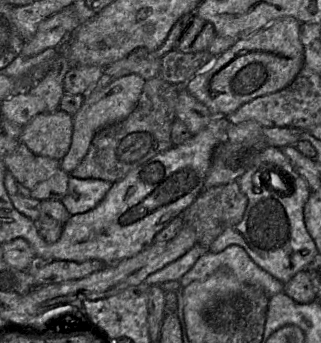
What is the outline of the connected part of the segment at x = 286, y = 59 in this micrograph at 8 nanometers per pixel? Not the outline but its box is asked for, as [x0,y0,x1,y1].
[185,17,304,117]

